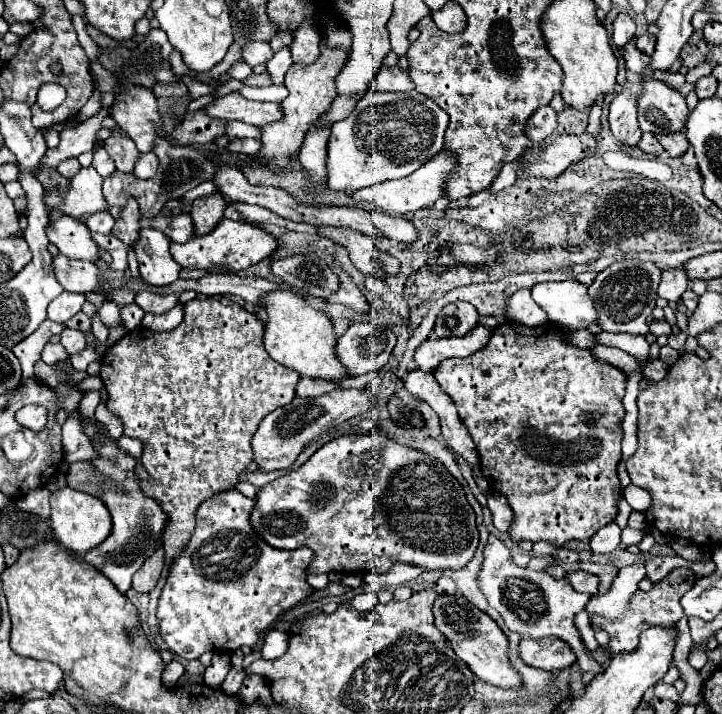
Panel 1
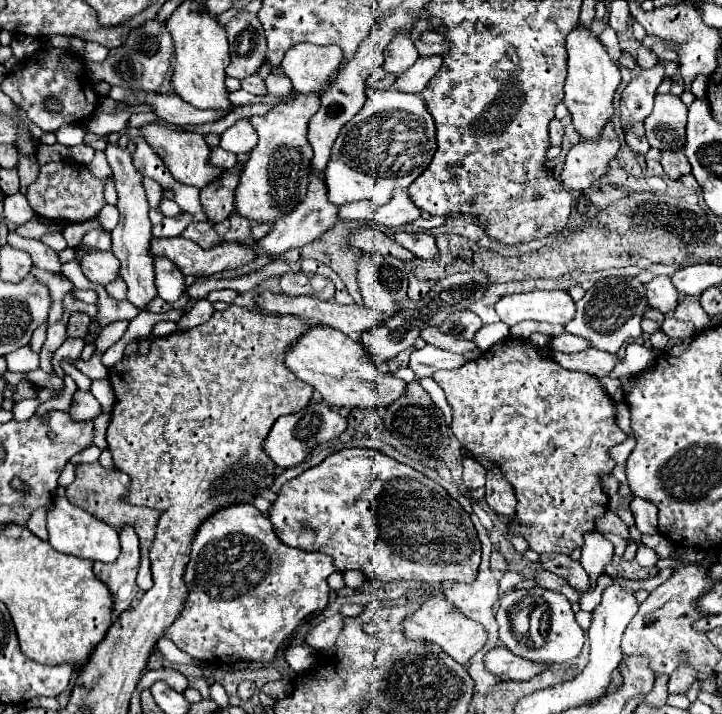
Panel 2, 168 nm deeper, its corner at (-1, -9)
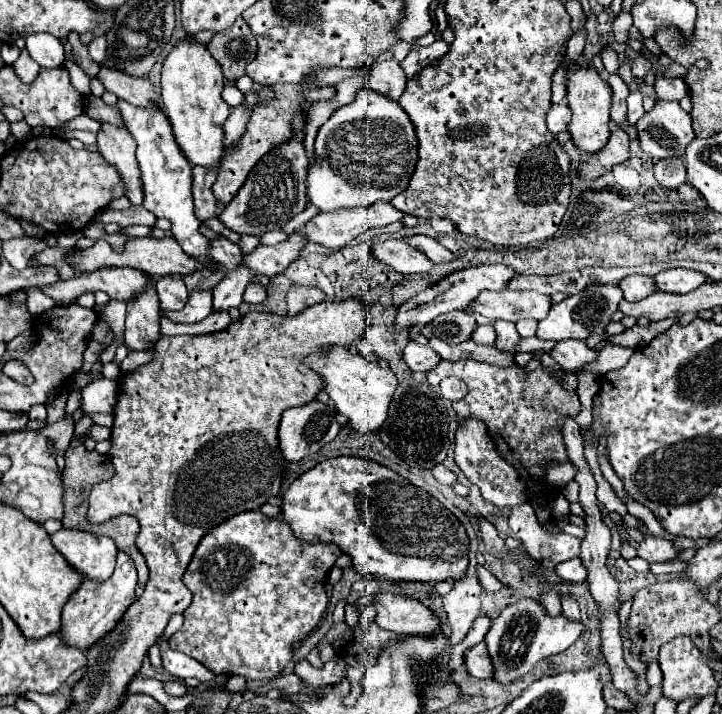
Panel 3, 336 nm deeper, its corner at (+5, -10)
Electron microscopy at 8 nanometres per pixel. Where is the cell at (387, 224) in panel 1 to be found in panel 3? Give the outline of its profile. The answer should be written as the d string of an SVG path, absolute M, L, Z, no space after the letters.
M412 235L412 237L406 237L404 241L406 241L410 247L422 251L432 263L450 263L450 261L454 261L452 253L450 253L446 247L442 247L438 241L434 241L432 237Z

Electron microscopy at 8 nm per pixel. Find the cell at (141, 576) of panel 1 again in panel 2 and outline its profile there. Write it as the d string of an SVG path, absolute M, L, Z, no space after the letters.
M92 462L92 464L76 464L76 478L74 482L66 488L66 498L70 504L86 510L88 514L92 514L94 518L106 522L108 526L116 528L118 532L124 526L132 526L140 538L140 554L142 554L142 562L140 562L140 572L138 572L138 586L142 590L150 590L152 588L152 574L150 574L150 558L148 558L148 548L154 540L154 530L156 530L156 520L158 514L156 510L150 508L138 508L138 506L130 506L124 504L122 498L128 492L128 484L130 484L130 476L126 472L120 470L106 470L100 466L100 462Z

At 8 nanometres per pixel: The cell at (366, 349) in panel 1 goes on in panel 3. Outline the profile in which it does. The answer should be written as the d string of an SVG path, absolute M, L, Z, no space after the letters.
M474 265L462 271L454 271L446 277L442 277L438 283L430 285L426 291L418 293L416 297L412 297L410 301L406 301L404 305L398 307L398 317L394 319L394 335L398 335L402 329L414 329L414 327L424 327L428 323L432 323L438 315L444 315L448 311L466 311L470 307L470 303L474 303L474 299L478 297L480 291L490 289L490 291L502 291L506 289L508 279L514 277L514 271L506 265Z

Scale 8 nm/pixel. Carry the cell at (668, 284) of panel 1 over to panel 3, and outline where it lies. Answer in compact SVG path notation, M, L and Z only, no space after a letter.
M630 275L630 277L620 281L620 287L624 291L626 301L642 301L656 291L654 279L644 277L644 275Z

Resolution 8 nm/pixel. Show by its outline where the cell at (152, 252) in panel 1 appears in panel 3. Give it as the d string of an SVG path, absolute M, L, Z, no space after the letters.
M176 275L156 277L156 291L160 297L160 307L168 311L180 311L186 305L188 289L184 281Z

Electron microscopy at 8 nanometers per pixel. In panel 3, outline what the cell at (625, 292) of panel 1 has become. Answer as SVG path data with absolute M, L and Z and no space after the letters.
M598 285L584 289L576 295L570 295L562 303L554 305L550 315L538 323L536 337L550 341L564 341L564 339L586 341L592 335L606 335L606 325L612 321L612 315L618 311L618 303L622 299L624 295L618 285Z

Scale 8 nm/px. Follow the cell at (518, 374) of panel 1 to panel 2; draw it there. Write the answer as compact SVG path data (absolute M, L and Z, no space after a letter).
M508 336L460 368L438 370L432 378L442 386L452 406L452 432L460 444L482 466L498 466L506 480L512 482L518 498L516 516L522 526L510 530L524 536L536 552L570 554L576 546L582 546L582 536L594 530L594 518L602 516L608 506L598 474L612 472L614 460L608 450L626 440L626 434L614 422L616 406L606 388L588 374L564 370L560 364L544 358L528 340L514 336Z

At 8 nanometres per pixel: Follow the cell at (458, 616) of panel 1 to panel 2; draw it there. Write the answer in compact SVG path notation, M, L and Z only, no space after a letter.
M438 596L426 600L412 616L404 618L402 630L406 638L424 640L424 642L432 642L440 646L448 656L452 656L462 666L468 666L470 656L474 656L486 642L486 630L478 622L472 622L470 618L460 614L456 606L452 606L452 602Z

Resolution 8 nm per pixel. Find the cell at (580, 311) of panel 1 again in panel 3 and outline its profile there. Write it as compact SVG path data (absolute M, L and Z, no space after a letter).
M482 291L470 309L488 317L490 321L504 319L514 323L526 317L542 321L552 309L552 297L536 291Z

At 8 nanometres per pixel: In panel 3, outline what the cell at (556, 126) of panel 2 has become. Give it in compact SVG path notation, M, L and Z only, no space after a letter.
M566 103L552 105L548 111L548 131L552 135L558 135L568 129L568 123L570 123L570 107Z

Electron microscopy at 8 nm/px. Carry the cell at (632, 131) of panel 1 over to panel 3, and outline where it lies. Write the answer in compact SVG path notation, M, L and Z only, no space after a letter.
M632 91L628 95L628 123L636 125L636 121L644 115L644 107L642 107L642 93L640 91Z

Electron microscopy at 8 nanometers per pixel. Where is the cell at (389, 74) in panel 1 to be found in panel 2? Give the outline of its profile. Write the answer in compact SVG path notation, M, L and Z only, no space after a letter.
M432 54L432 56L420 56L394 84L396 90L400 92L412 92L412 94L420 94L430 78L436 74L436 70L440 70L442 66L442 56L440 54Z

